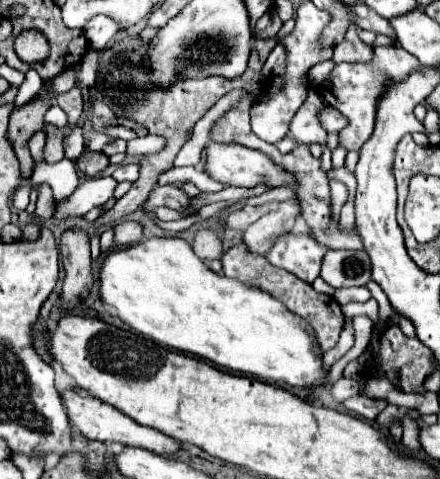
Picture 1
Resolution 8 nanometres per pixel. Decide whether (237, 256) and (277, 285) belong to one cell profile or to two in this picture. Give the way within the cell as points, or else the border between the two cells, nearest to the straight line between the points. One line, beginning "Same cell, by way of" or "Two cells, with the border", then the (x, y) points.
Same cell, by way of (254, 273)

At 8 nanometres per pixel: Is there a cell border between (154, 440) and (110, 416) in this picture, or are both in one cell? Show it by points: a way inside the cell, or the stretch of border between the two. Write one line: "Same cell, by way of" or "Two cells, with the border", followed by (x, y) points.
Same cell, by way of (132, 432)

